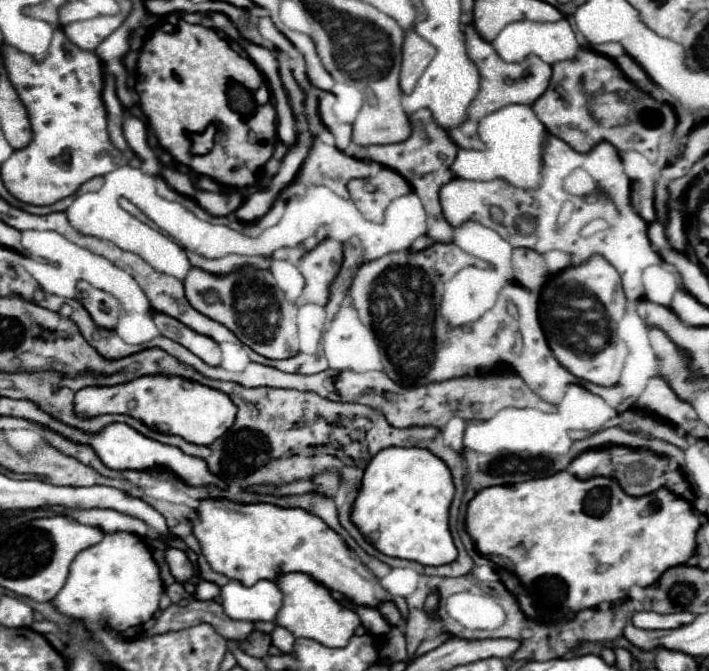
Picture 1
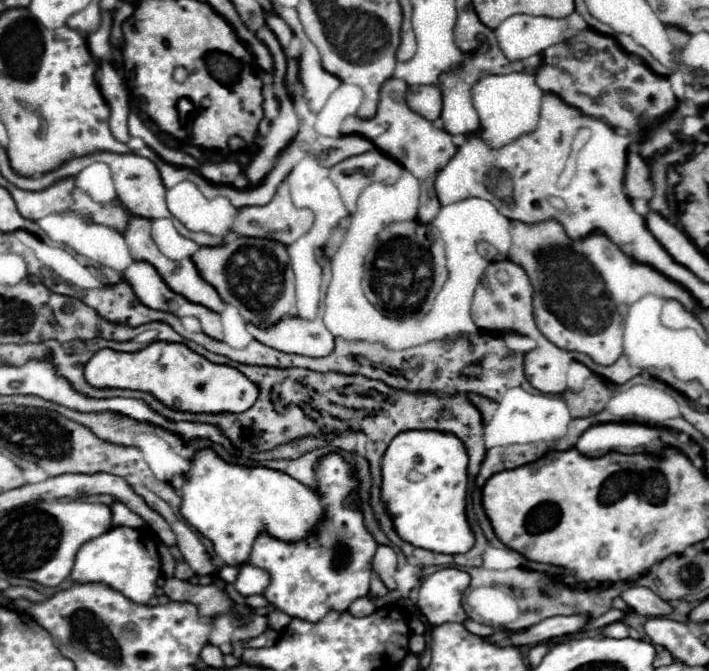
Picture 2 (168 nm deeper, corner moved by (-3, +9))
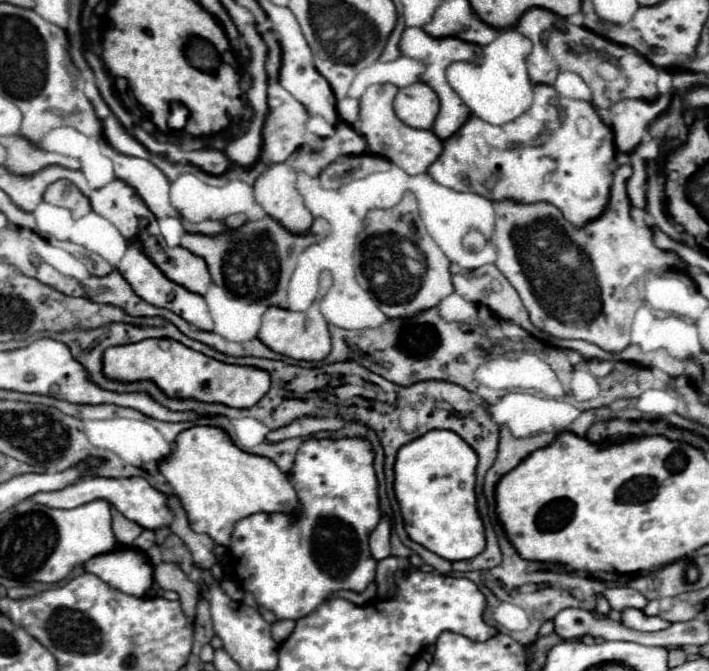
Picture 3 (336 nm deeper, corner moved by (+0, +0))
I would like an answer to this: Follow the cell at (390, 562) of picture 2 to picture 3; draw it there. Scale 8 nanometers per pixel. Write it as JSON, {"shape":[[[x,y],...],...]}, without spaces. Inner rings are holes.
{"shape":[[[383,515],[379,525],[373,529],[373,533],[369,537],[369,547],[371,547],[371,553],[373,553],[373,557],[377,561],[389,557],[389,553],[391,553],[391,549],[389,549],[389,533],[391,533],[391,521],[389,521],[387,515]]]}

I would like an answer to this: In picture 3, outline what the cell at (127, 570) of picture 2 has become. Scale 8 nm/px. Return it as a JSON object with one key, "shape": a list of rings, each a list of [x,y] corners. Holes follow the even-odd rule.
{"shape":[[[131,547],[89,559],[85,571],[101,577],[109,587],[135,597],[143,597],[153,583],[151,563],[141,551]]]}

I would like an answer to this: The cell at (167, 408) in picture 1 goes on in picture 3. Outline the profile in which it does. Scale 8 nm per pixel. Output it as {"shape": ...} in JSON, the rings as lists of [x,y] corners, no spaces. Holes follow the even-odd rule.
{"shape":[[[143,339],[137,343],[115,345],[105,351],[103,369],[115,381],[141,381],[151,379],[169,397],[197,399],[205,403],[223,403],[229,407],[255,405],[269,391],[269,373],[247,365],[229,365],[211,359],[199,351],[185,347],[175,339]]]}

